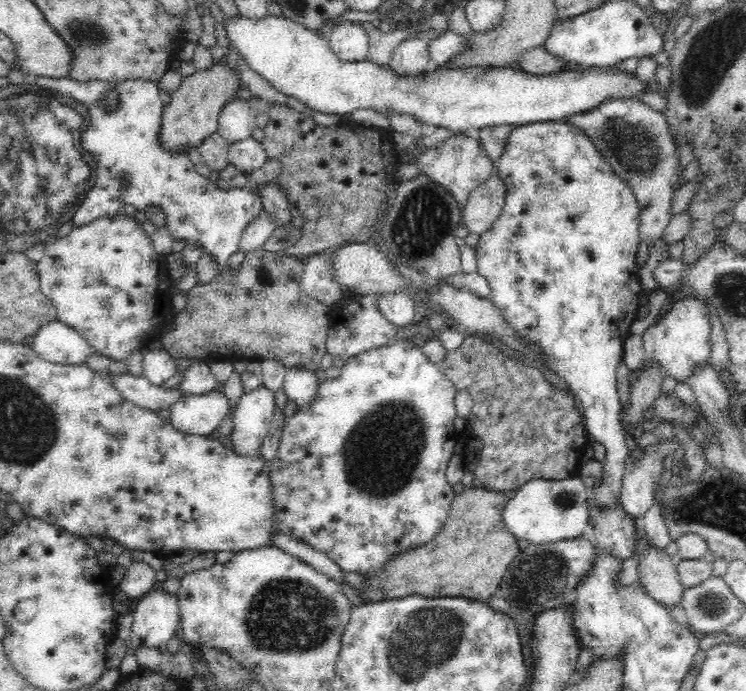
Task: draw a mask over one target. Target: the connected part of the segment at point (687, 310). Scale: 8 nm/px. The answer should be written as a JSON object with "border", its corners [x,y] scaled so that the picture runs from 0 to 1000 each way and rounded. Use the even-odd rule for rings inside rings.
{"border":[[[936,428],[920,430],[906,437],[890,460],[883,460],[862,483],[863,521],[857,533],[869,521],[877,520],[887,528],[890,544],[901,543],[908,551],[920,551],[925,537],[933,528],[942,528],[950,521],[950,483],[952,483],[952,443]]]}

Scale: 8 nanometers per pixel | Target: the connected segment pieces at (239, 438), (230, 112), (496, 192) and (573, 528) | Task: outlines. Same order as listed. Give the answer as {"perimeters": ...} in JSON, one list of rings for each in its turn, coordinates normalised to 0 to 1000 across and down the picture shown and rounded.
{"perimeters":[[[[353,559],[338,564],[338,567],[326,569],[322,580],[314,593],[314,614],[310,628],[307,628],[306,645],[316,660],[330,660],[342,663],[349,658],[349,645],[354,634],[359,630],[361,619],[366,606],[369,592],[367,569],[357,564]]],[[[314,142],[296,156],[291,174],[291,192],[306,207],[334,200],[342,185],[342,168],[328,146]]],[[[666,250],[661,252],[650,265],[638,271],[630,281],[626,294],[621,298],[618,307],[618,324],[622,324],[627,339],[641,339],[655,333],[660,323],[668,315],[676,298],[676,282],[673,262],[666,256]]],[[[777,689],[756,695],[713,695],[684,713],[673,744],[674,755],[692,779],[716,787],[744,787],[782,777],[790,770],[787,712]]]]}

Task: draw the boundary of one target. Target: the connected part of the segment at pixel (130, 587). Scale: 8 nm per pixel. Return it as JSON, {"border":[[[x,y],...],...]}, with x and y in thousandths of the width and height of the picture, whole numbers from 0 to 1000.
{"border":[[[180,812],[169,822],[158,852],[165,857],[168,865],[186,868],[205,854],[210,841],[206,831],[206,822],[200,816]]]}

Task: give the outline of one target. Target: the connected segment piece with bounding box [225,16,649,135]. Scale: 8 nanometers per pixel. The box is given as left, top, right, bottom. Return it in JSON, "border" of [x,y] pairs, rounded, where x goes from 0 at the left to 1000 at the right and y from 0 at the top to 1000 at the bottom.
{"border":[[[322,23],[306,32],[304,55],[349,111],[365,120],[373,133],[395,139],[426,162],[452,166],[469,166],[480,156],[501,159],[509,165],[529,165],[531,168],[551,168],[555,174],[580,179],[584,185],[603,188],[606,195],[617,192],[638,194],[645,185],[657,182],[682,182],[713,179],[732,175],[759,175],[767,168],[791,162],[810,151],[818,142],[836,145],[861,145],[870,133],[870,122],[854,113],[850,106],[840,107],[828,96],[823,98],[786,97],[773,103],[751,103],[731,110],[708,109],[705,104],[678,98],[601,98],[599,96],[578,97],[555,110],[540,110],[523,100],[521,94],[505,93],[493,85],[477,91],[456,88],[442,71],[438,54],[416,45],[391,29],[359,23],[354,29],[335,29]]]}

